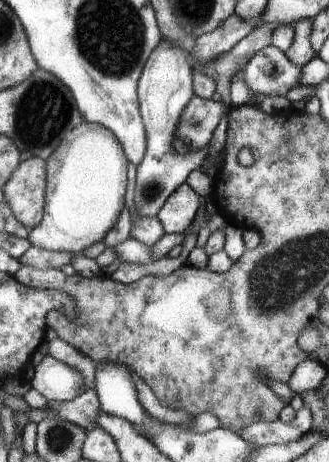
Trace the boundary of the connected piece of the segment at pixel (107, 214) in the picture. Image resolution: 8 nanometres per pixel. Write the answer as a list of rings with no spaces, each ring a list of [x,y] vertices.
[[[85,120],[61,142],[46,160],[46,204],[42,221],[30,229],[27,240],[35,247],[48,251],[81,253],[94,242],[102,241],[126,206],[126,188],[129,185],[130,159],[114,131],[99,123]]]

